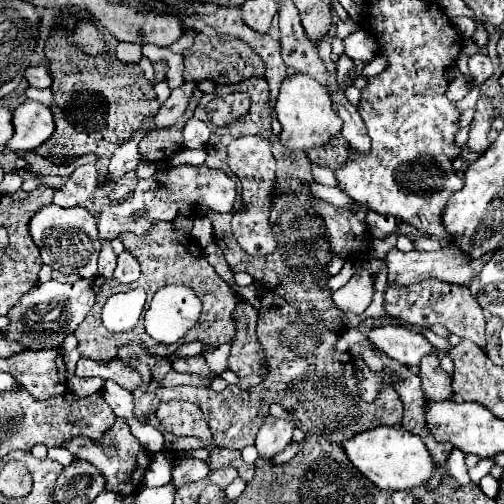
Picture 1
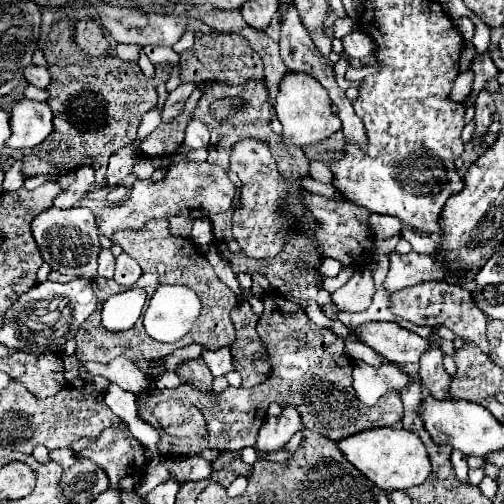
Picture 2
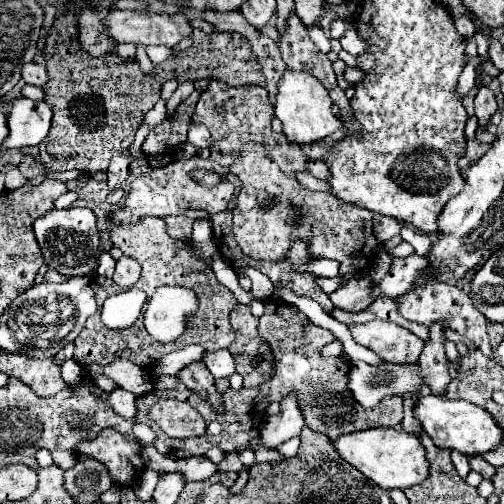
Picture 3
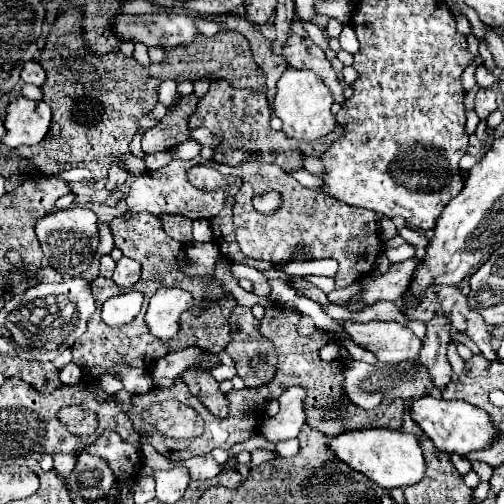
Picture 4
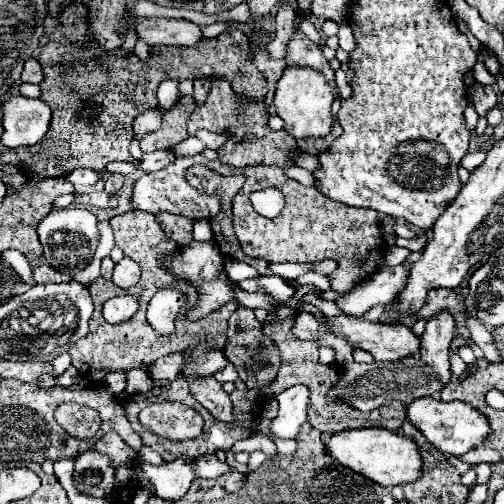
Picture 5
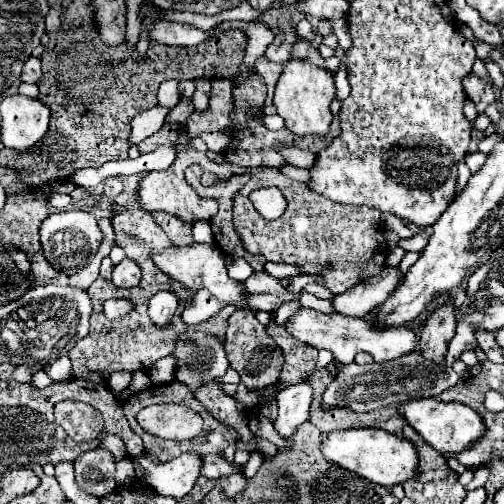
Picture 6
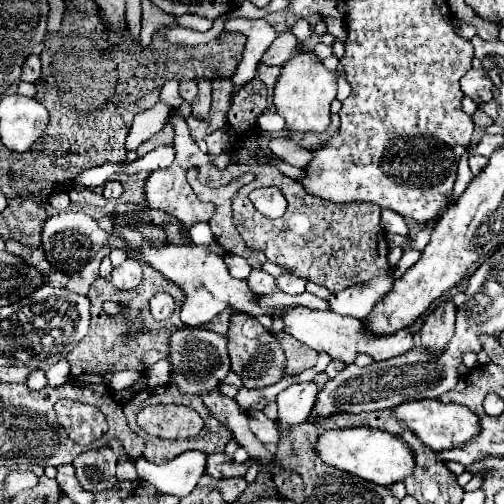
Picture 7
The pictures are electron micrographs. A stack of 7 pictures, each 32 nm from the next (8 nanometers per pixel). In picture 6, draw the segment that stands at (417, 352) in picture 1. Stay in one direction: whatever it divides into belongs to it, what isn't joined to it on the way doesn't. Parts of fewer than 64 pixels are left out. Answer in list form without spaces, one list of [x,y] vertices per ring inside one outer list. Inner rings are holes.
[[[298,308],[288,320],[286,330],[300,342],[314,346],[316,350],[330,350],[334,358],[342,364],[350,364],[358,352],[368,352],[376,362],[386,362],[400,358],[416,350],[416,336],[410,328],[386,328],[378,330],[368,320],[342,316],[342,314],[324,314],[310,308]]]

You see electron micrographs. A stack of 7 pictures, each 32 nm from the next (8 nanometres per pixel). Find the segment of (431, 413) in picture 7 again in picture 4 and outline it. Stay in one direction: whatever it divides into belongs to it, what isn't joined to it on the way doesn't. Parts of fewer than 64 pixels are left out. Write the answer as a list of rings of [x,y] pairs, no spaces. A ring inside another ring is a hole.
[[[422,396],[410,404],[410,416],[422,428],[422,432],[434,442],[434,446],[446,454],[464,456],[468,452],[486,448],[496,438],[496,430],[492,428],[492,422],[486,416],[486,412],[464,400],[444,402],[442,398]]]

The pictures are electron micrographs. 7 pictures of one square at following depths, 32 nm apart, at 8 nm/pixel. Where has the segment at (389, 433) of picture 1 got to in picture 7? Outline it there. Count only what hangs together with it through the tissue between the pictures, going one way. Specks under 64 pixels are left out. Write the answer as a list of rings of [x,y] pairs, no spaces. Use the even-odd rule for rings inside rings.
[[[376,428],[320,430],[318,440],[314,444],[314,450],[324,464],[338,468],[342,472],[354,474],[362,480],[380,484],[380,486],[392,486],[394,482],[402,482],[406,476],[412,474],[410,448],[400,438],[396,438],[384,430],[376,430]]]

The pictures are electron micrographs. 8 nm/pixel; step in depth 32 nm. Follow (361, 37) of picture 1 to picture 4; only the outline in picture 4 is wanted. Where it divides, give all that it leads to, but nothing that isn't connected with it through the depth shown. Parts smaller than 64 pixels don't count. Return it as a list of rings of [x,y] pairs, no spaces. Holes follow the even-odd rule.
[[[346,24],[346,26],[342,28],[338,40],[340,40],[342,50],[348,50],[350,54],[356,54],[356,52],[360,50],[360,42],[358,42],[358,38],[356,38],[356,34],[354,34],[354,30],[352,30],[350,24]]]

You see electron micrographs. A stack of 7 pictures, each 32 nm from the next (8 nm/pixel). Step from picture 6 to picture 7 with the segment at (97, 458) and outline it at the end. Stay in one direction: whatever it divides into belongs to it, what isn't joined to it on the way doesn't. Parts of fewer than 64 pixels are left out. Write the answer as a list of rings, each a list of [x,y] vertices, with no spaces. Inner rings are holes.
[[[108,446],[78,454],[72,466],[82,488],[92,494],[108,492],[116,484],[116,454]]]

